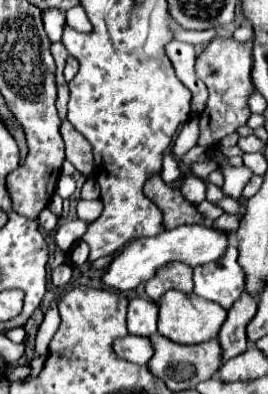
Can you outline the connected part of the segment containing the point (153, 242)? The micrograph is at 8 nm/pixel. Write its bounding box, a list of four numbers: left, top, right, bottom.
[103,225,229,291]

